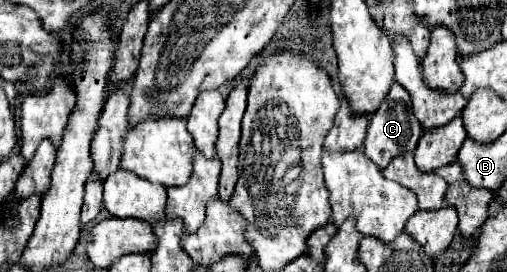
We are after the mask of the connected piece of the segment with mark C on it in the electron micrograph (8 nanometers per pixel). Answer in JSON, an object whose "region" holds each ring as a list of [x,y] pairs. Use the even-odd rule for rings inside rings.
{"region":[[[393,82],[387,98],[381,102],[381,106],[369,118],[369,128],[367,128],[367,138],[365,138],[363,150],[379,168],[385,168],[395,158],[395,154],[415,150],[421,134],[423,134],[423,126],[419,126],[419,120],[415,118],[415,114],[411,110],[411,98],[409,98],[407,90],[403,90],[403,86]]]}

